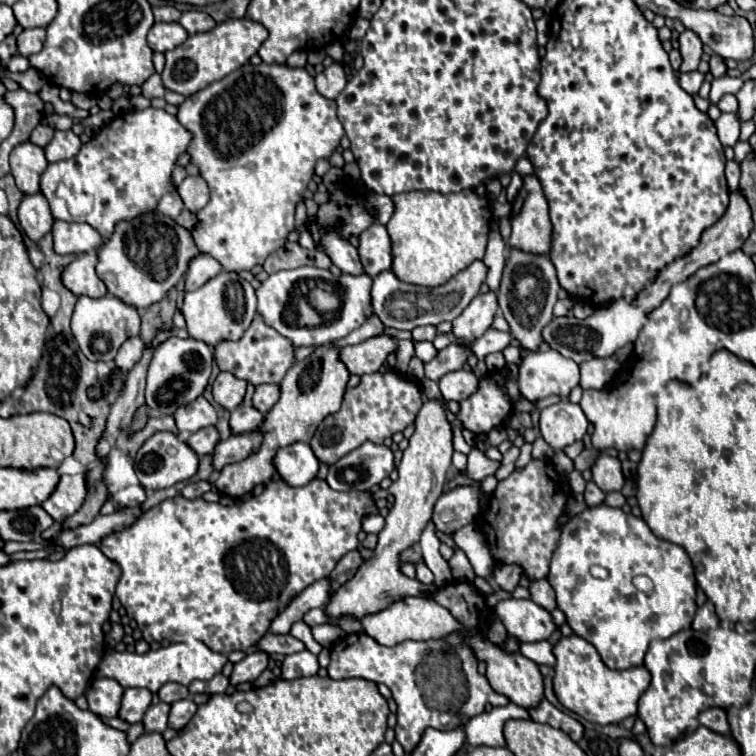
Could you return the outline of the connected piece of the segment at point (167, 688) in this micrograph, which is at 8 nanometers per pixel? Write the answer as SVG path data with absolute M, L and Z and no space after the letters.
M166 683L166 685L158 691L158 697L160 697L160 701L164 701L164 703L174 703L174 701L186 699L186 697L188 697L188 687L184 687L184 685L180 685L180 683Z

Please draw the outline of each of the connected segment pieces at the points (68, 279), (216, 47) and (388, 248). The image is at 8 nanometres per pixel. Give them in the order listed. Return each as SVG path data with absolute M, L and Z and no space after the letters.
M96 251L78 254L64 269L64 285L78 297L80 295L104 297L108 289L104 281L96 275L96 263L98 263Z
M250 17L228 19L224 23L218 23L212 31L192 35L180 47L166 51L166 67L162 71L164 87L188 97L248 63L248 59L260 49L266 37L268 29Z
M374 223L360 235L358 239L358 251L360 261L364 263L364 271L370 277L376 277L382 271L388 271L392 267L392 241L384 225Z

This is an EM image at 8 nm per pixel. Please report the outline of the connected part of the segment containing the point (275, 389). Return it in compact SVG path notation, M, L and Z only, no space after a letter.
M264 383L264 385L256 387L252 403L258 411L262 411L266 415L278 403L278 399L280 399L280 385L278 383Z

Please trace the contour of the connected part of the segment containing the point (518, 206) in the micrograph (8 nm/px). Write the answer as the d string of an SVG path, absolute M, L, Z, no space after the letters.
M526 175L524 185L512 203L512 235L510 245L522 251L550 251L552 223L548 219L548 201L536 175Z

